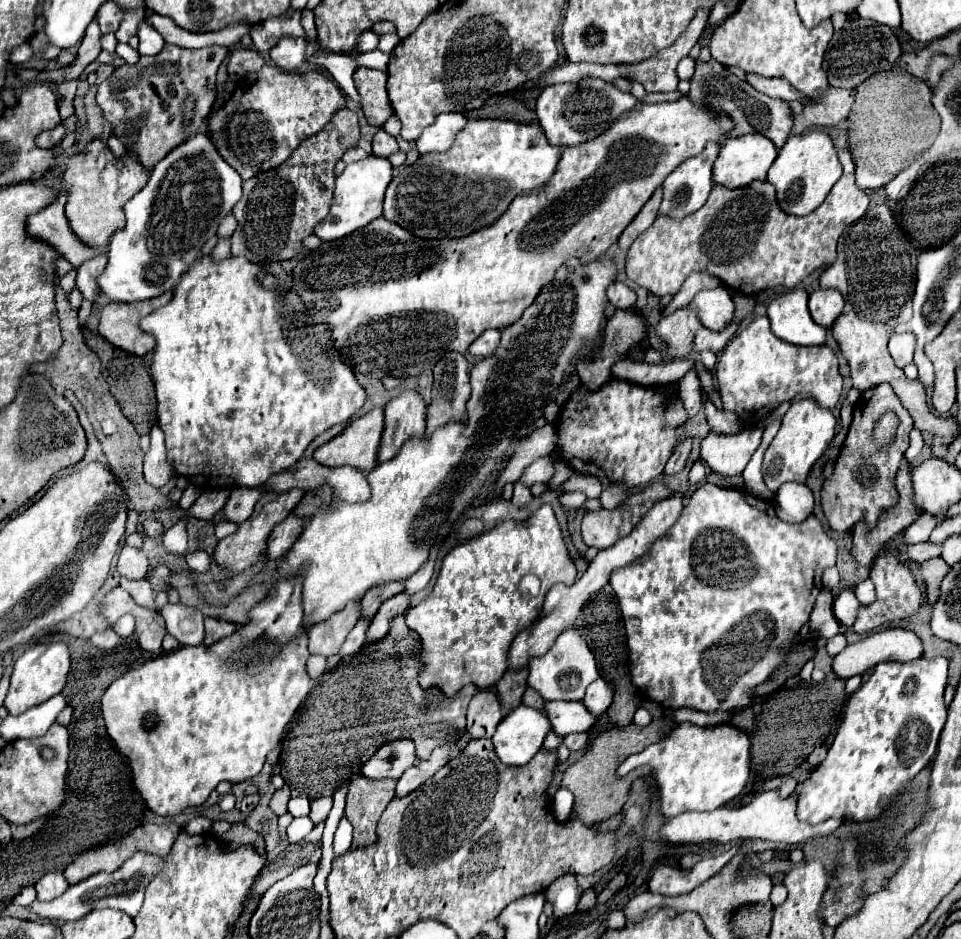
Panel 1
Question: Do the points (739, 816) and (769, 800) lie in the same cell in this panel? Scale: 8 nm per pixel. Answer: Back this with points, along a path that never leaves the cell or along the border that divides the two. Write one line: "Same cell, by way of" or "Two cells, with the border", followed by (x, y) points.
Same cell, by way of (756, 812)

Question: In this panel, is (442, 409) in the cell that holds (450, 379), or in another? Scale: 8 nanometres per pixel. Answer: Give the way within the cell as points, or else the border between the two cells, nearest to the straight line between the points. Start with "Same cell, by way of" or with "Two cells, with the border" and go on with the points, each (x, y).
Same cell, by way of (444, 394)

